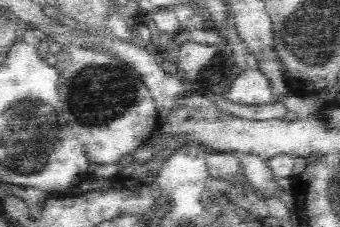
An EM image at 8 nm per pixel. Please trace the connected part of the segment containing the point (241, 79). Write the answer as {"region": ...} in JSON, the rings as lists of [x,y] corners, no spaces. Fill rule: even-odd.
{"region":[[[252,65],[237,74],[226,96],[232,102],[245,105],[261,105],[273,100],[269,80],[258,67]]]}

